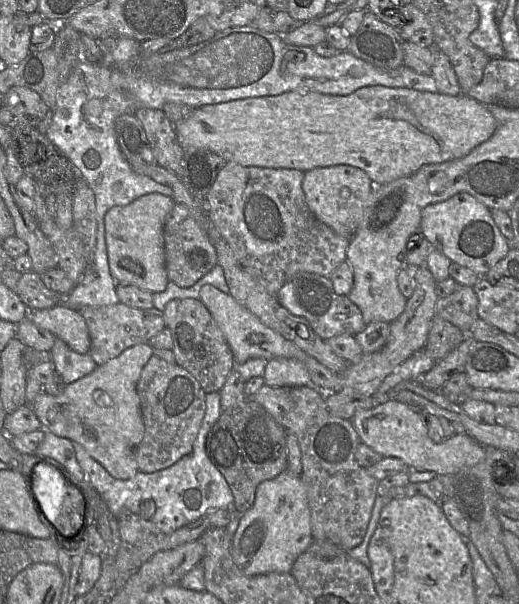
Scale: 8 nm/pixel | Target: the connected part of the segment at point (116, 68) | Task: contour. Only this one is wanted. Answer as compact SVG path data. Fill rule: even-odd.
M255 25L233 27L217 32L212 38L200 44L172 51L145 55L142 53L130 63L116 65L113 50L117 45L115 38L99 40L102 44L100 63L92 63L84 58L77 61L68 78L61 84L56 98L56 106L52 110L47 137L73 163L80 176L92 189L96 204L97 232L94 261L86 270L78 284L63 297L64 307L79 311L84 306L108 306L119 302L114 280L108 263L105 241L106 212L113 206L127 205L137 198L150 194L160 193L173 197L173 191L149 177L139 175L133 171L129 162L122 154L117 143L114 123L122 114L135 114L142 107L159 109L167 103L178 103L189 108L198 108L204 105L224 103L237 99L261 96L276 96L290 91L309 91L327 95L349 95L356 90L367 86L402 87L423 92L437 92L436 81L432 75L415 72L411 68L401 66L394 70L378 68L349 51L340 51L332 57L323 57L312 47L287 44L283 35L260 30ZM114 184L120 184L120 190L114 190Z

